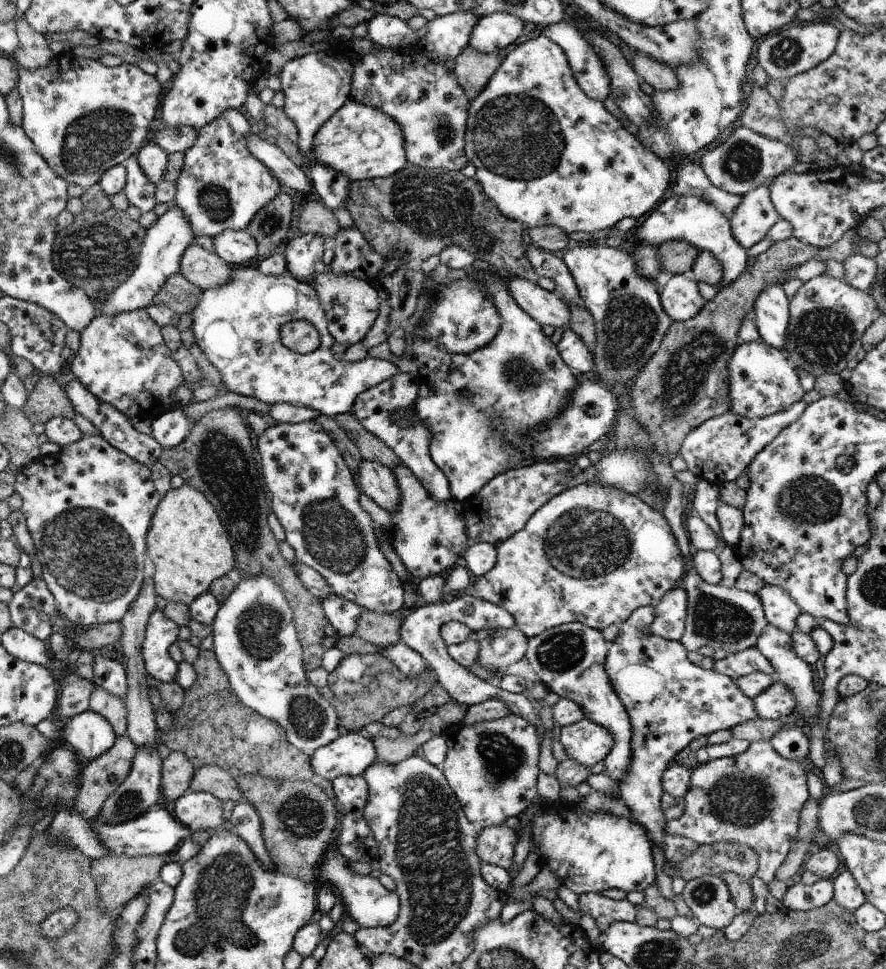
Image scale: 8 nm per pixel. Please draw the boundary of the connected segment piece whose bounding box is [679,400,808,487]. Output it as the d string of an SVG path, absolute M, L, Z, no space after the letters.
M802 400L774 416L756 420L748 420L732 411L706 419L706 422L703 422L698 428L693 428L692 432L684 438L679 455L685 460L690 472L696 474L698 478L708 480L721 487L724 483L735 481L738 476L746 473L756 454L764 446L770 444L784 428L790 426L792 422L796 422L802 416L802 412L806 410L806 406L808 404Z

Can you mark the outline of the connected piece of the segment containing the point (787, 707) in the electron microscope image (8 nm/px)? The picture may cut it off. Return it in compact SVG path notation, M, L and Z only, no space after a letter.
M779 680L755 696L753 702L756 714L762 719L779 720L795 715L796 698Z

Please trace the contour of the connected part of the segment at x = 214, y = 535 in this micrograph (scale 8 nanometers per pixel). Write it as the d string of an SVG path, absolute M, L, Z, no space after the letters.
M190 485L170 488L161 497L148 539L154 588L168 603L192 604L209 591L214 580L237 566L233 543L220 515L209 498Z

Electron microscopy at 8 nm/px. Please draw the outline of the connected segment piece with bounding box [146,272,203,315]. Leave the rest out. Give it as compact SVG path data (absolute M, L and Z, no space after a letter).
M178 272L166 279L160 292L154 294L154 300L146 308L150 308L152 304L166 304L176 314L191 314L192 310L198 306L202 292L203 289L194 286L182 273Z

